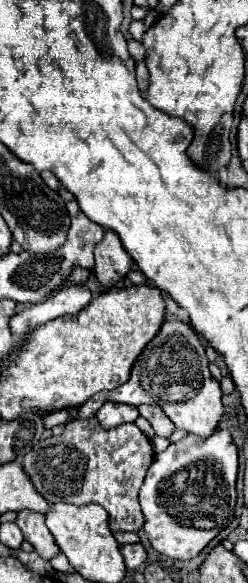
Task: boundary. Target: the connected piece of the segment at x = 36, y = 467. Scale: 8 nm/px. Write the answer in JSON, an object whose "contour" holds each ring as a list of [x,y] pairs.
{"contour":[[[90,418],[70,420],[60,436],[40,440],[38,448],[32,448],[22,458],[22,468],[48,504],[100,504],[110,516],[112,532],[138,532],[144,524],[138,490],[152,460],[154,448],[136,424],[104,430],[96,418]]]}

